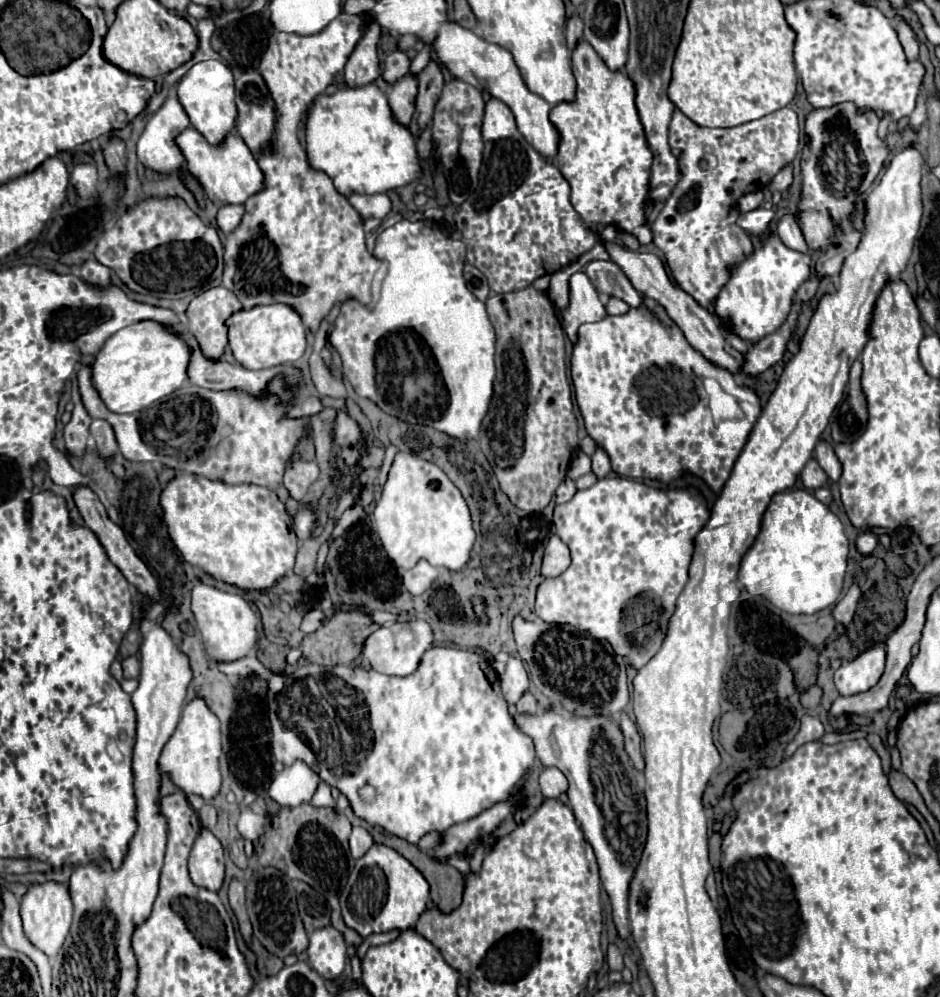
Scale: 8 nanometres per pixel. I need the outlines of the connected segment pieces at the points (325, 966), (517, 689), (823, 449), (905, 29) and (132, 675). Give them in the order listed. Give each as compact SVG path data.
M332 925L316 929L310 935L308 963L324 979L338 981L346 963L346 943L342 933L336 931Z
M510 657L506 671L502 673L500 679L502 679L502 693L508 703L516 703L528 689L528 673L520 659Z
M818 441L814 453L816 453L816 461L818 461L820 467L826 471L826 475L828 475L832 481L838 481L838 477L840 477L840 461L838 461L832 445L826 443L826 441Z
M896 17L896 33L900 37L900 43L904 47L908 61L918 61L918 41L914 37L914 31L904 23L902 17Z
M126 657L122 661L122 669L124 669L126 679L138 679L138 675L140 675L140 663L136 657Z

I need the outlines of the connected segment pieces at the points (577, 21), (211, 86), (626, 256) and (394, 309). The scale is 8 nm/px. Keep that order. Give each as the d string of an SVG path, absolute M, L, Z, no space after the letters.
M574 13L566 23L566 43L570 51L576 47L578 39L582 39L582 29L584 29L584 21L580 19L578 13Z
M200 61L188 69L178 81L178 99L192 123L192 127L208 141L220 143L228 131L234 129L236 103L234 103L234 77L222 61Z
M604 243L604 247L606 247L606 253L610 255L610 259L616 265L622 267L622 271L626 273L626 277L632 281L632 285L638 291L642 291L644 295L648 295L648 297L652 297L652 299L656 299L658 303L664 305L664 309L668 311L670 319L682 329L684 337L688 337L688 343L696 351L700 351L712 365L728 369L732 375L742 373L744 355L740 351L736 351L728 343L728 339L724 337L718 321L692 295L688 295L686 291L682 291L680 287L676 287L676 285L670 283L668 275L664 273L664 265L662 265L662 261L656 255L652 255L652 253L640 253L640 251L630 251L630 249L624 249L624 247L616 245L616 243Z
M402 219L378 233L372 255L388 263L380 299L372 305L346 299L328 333L328 343L342 357L344 377L360 397L374 401L392 417L434 427L456 439L474 439L480 431L484 411L488 411L488 399L492 397L496 333L492 331L484 303L478 301L464 283L464 243L446 236L434 220Z

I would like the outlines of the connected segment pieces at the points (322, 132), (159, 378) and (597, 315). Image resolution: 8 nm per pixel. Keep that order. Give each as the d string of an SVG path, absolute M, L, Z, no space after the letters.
M374 85L344 87L334 95L318 95L306 119L308 165L326 173L340 195L374 195L420 179L416 141L408 127L394 121L384 93Z
M140 321L106 339L92 363L92 383L112 413L136 413L180 389L186 381L190 347L164 325Z
M578 271L568 281L570 287L570 305L562 313L562 327L570 341L576 341L576 331L582 323L594 323L606 317L606 309L598 299L594 285L590 283L588 275Z

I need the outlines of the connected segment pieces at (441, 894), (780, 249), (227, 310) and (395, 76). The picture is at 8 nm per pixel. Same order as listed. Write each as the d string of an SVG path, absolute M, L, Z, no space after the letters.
M372 827L370 833L374 837L374 843L382 841L382 845L388 845L390 849L398 851L424 875L424 879L430 883L430 897L442 913L452 913L462 903L464 879L452 865L434 861L430 855L418 851L416 845L412 845L392 833L386 833L380 827Z
M770 233L750 257L730 267L730 279L714 301L714 313L722 327L748 343L756 343L776 331L786 321L798 287L810 277L810 261L810 253L798 253L786 247L776 233Z
M212 287L190 301L186 309L188 327L204 355L210 359L222 357L222 351L228 347L228 329L224 321L240 309L238 297L226 287Z
M396 49L394 53L390 53L390 55L386 57L382 77L384 77L386 83L394 85L400 77L404 77L404 75L408 73L408 67L410 67L410 59L406 57L406 53L402 53L402 51Z

